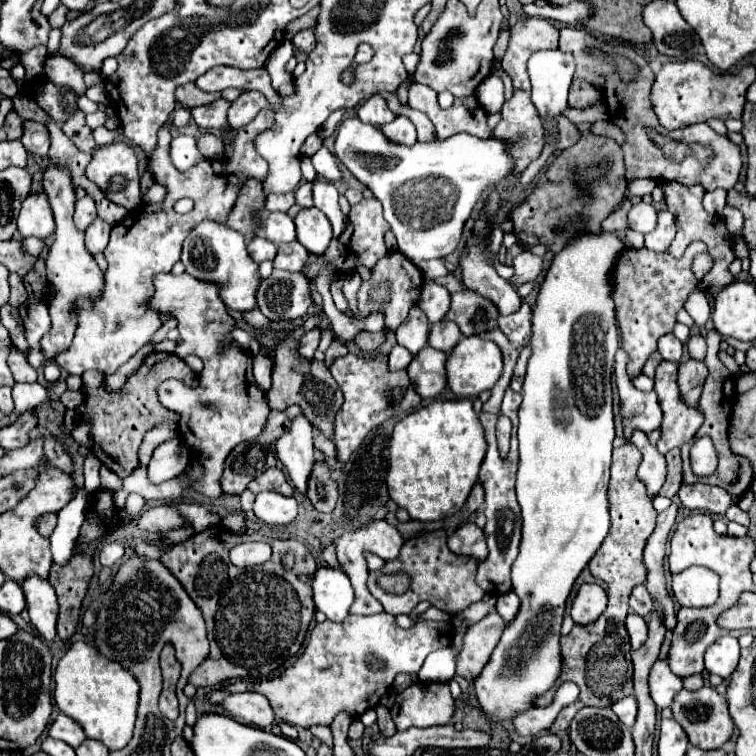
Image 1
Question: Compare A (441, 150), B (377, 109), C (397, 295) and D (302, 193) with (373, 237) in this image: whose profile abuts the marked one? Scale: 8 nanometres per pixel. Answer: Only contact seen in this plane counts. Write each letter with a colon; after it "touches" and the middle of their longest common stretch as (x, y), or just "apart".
A: touches (382, 211)
B: apart
C: touches (379, 259)
D: apart

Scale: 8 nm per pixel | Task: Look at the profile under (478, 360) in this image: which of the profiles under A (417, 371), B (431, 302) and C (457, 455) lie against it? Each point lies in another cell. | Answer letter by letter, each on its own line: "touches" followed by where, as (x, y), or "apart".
A: touches (445, 370)
B: apart
C: touches (465, 397)

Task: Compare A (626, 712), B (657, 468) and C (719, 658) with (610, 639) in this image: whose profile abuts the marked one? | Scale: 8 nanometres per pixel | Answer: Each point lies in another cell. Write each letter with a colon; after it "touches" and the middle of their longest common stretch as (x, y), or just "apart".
A: touches (621, 699)
B: touches (638, 468)
C: apart

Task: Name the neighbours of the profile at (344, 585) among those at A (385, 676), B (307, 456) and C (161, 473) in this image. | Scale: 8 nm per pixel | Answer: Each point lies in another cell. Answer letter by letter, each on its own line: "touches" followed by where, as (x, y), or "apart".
A: touches (338, 622)
B: apart
C: apart

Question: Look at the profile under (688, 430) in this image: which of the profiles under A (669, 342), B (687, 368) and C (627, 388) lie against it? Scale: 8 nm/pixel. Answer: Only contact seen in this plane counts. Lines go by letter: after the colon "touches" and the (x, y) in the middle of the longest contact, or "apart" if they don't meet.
A: touches (670, 360)
B: touches (679, 391)
C: touches (660, 407)

